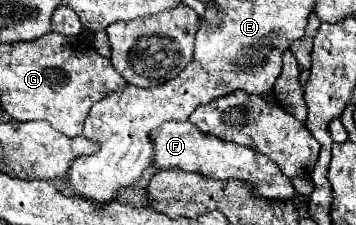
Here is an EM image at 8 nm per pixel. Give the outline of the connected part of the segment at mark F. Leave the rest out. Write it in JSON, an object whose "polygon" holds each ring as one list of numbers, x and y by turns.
{"polygon":[[190,121,164,123,160,129,156,129,152,143,154,143,152,163,158,169,180,167,182,171,194,171,216,181,228,181,228,179,248,181,250,185,254,185,256,189,254,193,270,199,288,199,296,195,290,179,278,169,278,165,274,165,274,161,254,153,254,149,242,149,240,145,226,145,226,141,218,141,216,137,206,137,206,133,198,133,198,129,190,125]]}

